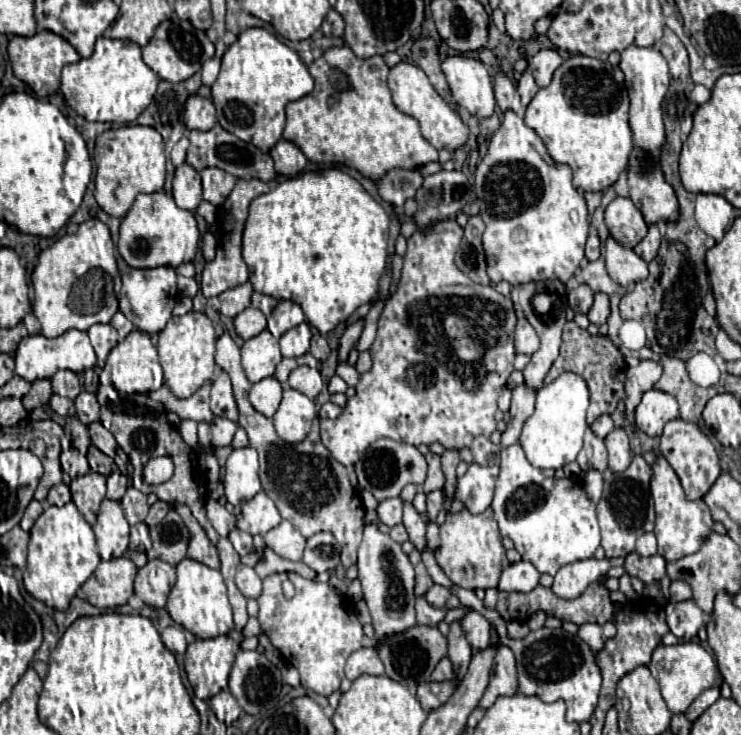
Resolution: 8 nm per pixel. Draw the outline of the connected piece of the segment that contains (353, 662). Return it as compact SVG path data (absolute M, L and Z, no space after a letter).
M360 648L354 654L350 654L346 662L346 678L356 680L362 674L374 674L374 676L384 674L384 666L380 664L380 658L376 656L374 648Z

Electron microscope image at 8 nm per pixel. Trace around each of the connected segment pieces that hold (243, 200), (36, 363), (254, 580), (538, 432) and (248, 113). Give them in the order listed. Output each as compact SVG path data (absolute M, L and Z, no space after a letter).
M238 180L234 190L230 192L230 196L224 200L224 204L220 206L220 214L216 214L216 224L220 228L220 244L218 244L218 250L216 250L216 258L212 262L206 264L204 272L202 272L202 294L204 296L218 296L222 294L224 290L228 288L234 288L234 286L240 286L244 282L248 282L248 266L246 262L242 260L242 228L244 228L244 222L248 218L248 206L250 202L260 196L260 194L266 194L270 190L270 186L262 180Z
M68 330L58 338L46 338L42 334L36 336L26 336L20 340L18 350L14 354L16 360L16 376L34 382L40 378L50 378L56 370L72 370L72 372L84 372L96 364L96 354L94 348L88 340L86 332L80 330Z
M244 564L238 566L236 586L240 588L240 592L246 598L258 598L262 594L262 580L258 578L258 574L254 572L252 566L244 566Z
M564 372L554 382L546 384L536 394L536 410L526 420L520 436L520 446L526 452L526 458L536 468L564 468L574 462L580 448L582 438L588 428L586 424L586 408L588 408L588 386L584 380L572 372Z
M246 28L224 52L218 80L212 84L216 120L224 130L254 144L260 152L270 152L282 136L286 104L310 94L312 86L314 80L308 74L306 64L292 48L264 28Z

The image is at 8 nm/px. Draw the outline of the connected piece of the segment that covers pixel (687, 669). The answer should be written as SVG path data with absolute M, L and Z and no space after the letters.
M682 642L676 646L658 646L652 654L652 660L648 664L652 676L658 680L662 698L666 700L672 714L682 714L688 710L688 706L710 686L714 686L716 678L716 664L712 656L694 642Z

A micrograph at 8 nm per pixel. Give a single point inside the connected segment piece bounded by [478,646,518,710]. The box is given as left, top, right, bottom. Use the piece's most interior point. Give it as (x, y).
(504, 682)

